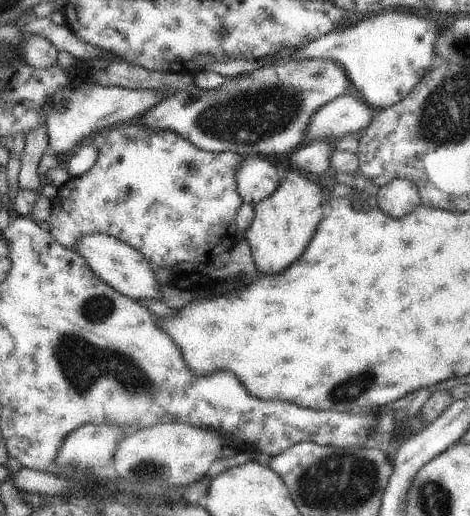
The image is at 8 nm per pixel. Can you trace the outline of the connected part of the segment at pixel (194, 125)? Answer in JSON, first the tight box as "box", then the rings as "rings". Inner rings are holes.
{"box":[135,59,351,156],"rings":[[[305,59],[257,68],[253,73],[233,77],[221,87],[204,90],[197,86],[162,99],[137,117],[135,125],[161,131],[173,129],[203,151],[257,156],[281,155],[297,147],[317,109],[348,92],[351,82],[337,62]]]}

